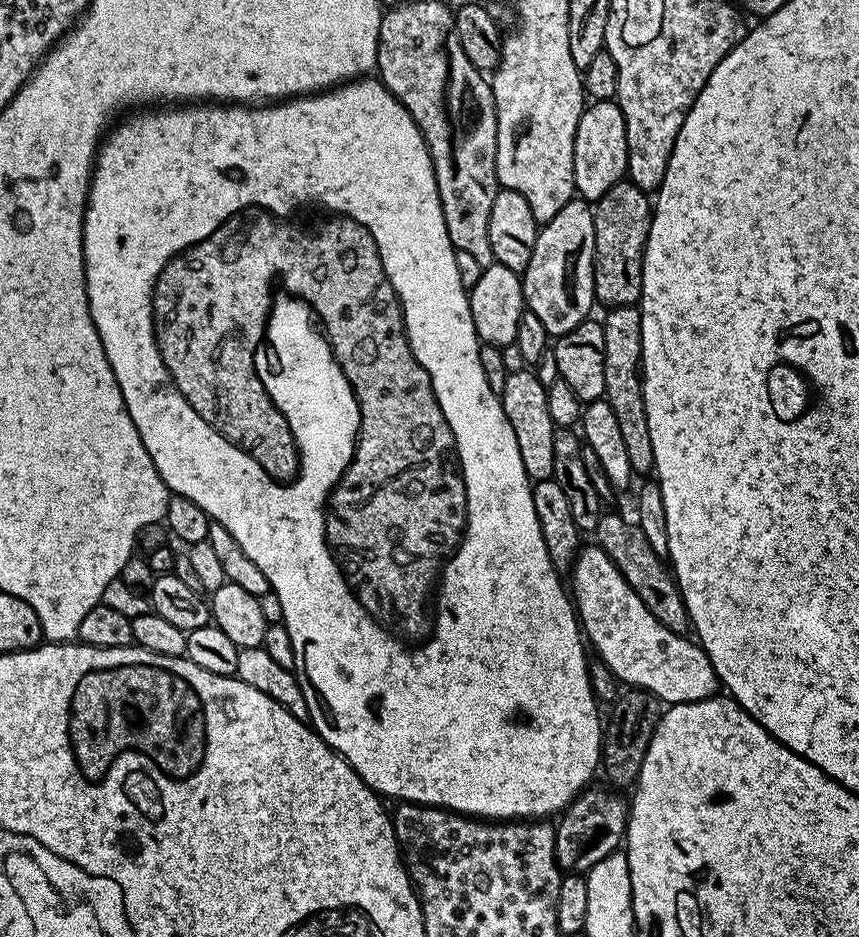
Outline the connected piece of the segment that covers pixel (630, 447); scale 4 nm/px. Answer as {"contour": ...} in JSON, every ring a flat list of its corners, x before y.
{"contour":[[627,304,621,308,608,308,602,316,606,338,606,390,604,399,618,418,618,430,626,445,633,473,651,473,656,467,654,446,650,443,650,422,646,422,644,381,642,379,642,318,639,307]]}

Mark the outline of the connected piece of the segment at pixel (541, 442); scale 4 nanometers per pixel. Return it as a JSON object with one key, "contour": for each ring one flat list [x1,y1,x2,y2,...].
{"contour":[[535,371,507,373,505,390,502,395,504,416,508,420,510,430,514,430,514,438,518,442,518,455,522,458,522,466,526,466,528,479,551,480,554,470,554,434,556,423,550,418,546,407,547,388,538,382]]}

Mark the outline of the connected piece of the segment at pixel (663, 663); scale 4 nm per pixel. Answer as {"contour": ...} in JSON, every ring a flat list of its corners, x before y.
{"contour":[[589,542,581,547,576,554,576,559,572,561,570,575,572,575,570,596,574,601,583,635,586,637,591,651,593,648,600,655,597,656,599,663,608,667,613,677,621,685,627,686,629,689,641,688,644,692,654,694,668,706,708,700,711,696,717,695,716,671,704,649,695,639,679,632,666,630,666,626,662,626,662,622,658,622,658,618,654,618,654,614,650,614,650,610,646,610,646,604,642,602,642,598,638,598,638,594,634,594,630,582,626,582,626,578,622,578,618,566,614,566,614,562,610,562,610,558,599,544]]}

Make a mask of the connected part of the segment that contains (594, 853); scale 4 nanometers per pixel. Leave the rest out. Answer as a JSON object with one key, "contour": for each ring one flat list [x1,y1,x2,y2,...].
{"contour":[[608,786,603,787,585,788,555,821,556,864,565,873,586,874,595,864,602,862,602,858,617,851,625,843,629,805,626,803,625,797,624,800,620,797,623,795,619,791]]}

